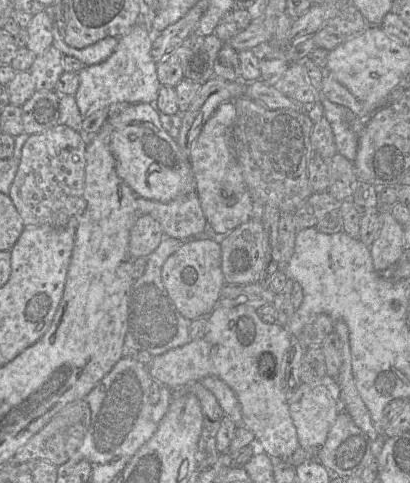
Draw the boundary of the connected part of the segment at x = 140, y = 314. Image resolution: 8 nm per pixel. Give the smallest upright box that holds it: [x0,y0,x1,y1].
[124,237,191,355]

